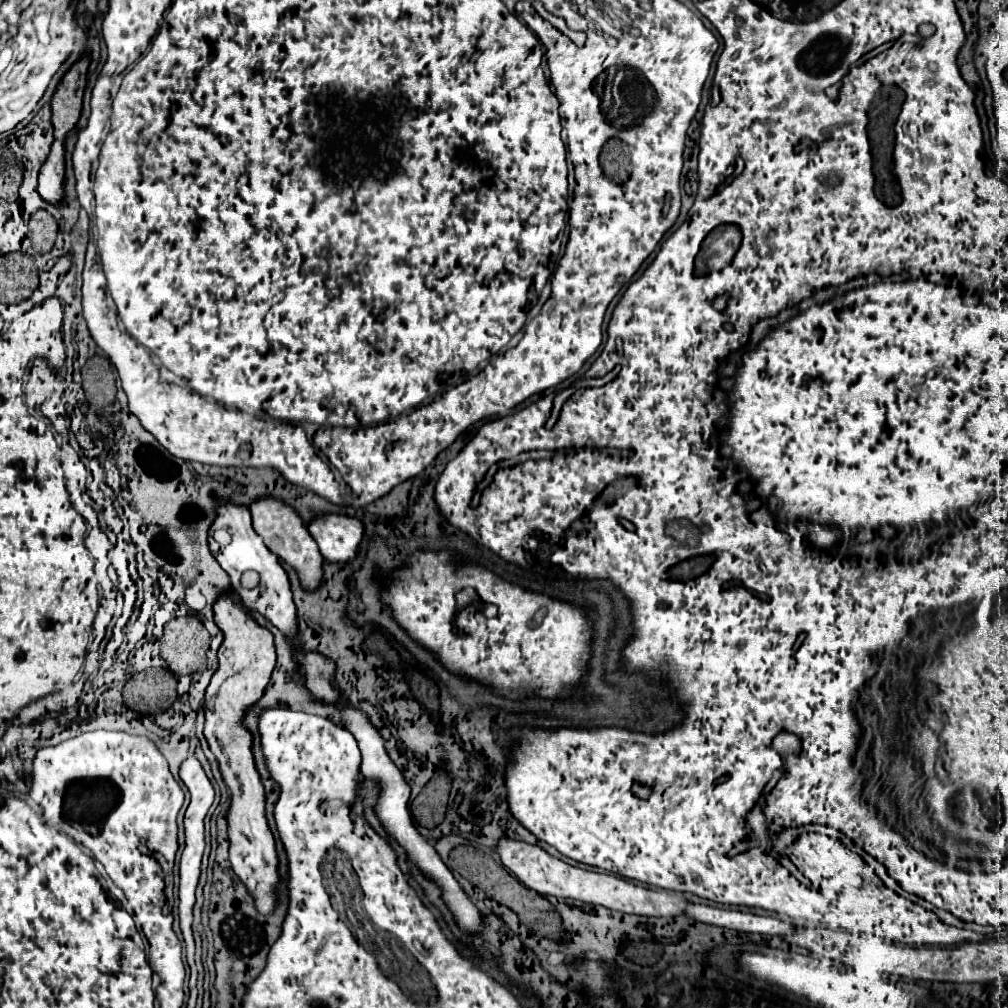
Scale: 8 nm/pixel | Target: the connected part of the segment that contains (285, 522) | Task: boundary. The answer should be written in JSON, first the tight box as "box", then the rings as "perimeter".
{"box":[249,500,323,592],"perimeter":[[[259,500],[251,504],[249,510],[253,516],[253,528],[263,538],[265,546],[295,570],[301,586],[307,592],[317,592],[323,584],[323,556],[315,546],[315,540],[307,532],[307,528],[303,526],[299,514],[277,500]]]}

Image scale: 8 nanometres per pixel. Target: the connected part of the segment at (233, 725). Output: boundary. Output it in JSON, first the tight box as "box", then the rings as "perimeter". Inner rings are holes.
{"box":[203,596,279,916],"perimeter":[[[221,596],[215,606],[215,622],[223,630],[225,640],[219,648],[219,668],[207,686],[203,712],[205,712],[205,738],[215,754],[223,780],[231,792],[231,806],[227,812],[229,834],[229,862],[237,878],[245,884],[259,914],[269,916],[277,908],[279,856],[269,822],[265,816],[265,788],[255,766],[253,734],[243,726],[245,714],[255,706],[271,680],[275,668],[273,634],[261,628],[243,608],[237,598]]]}

